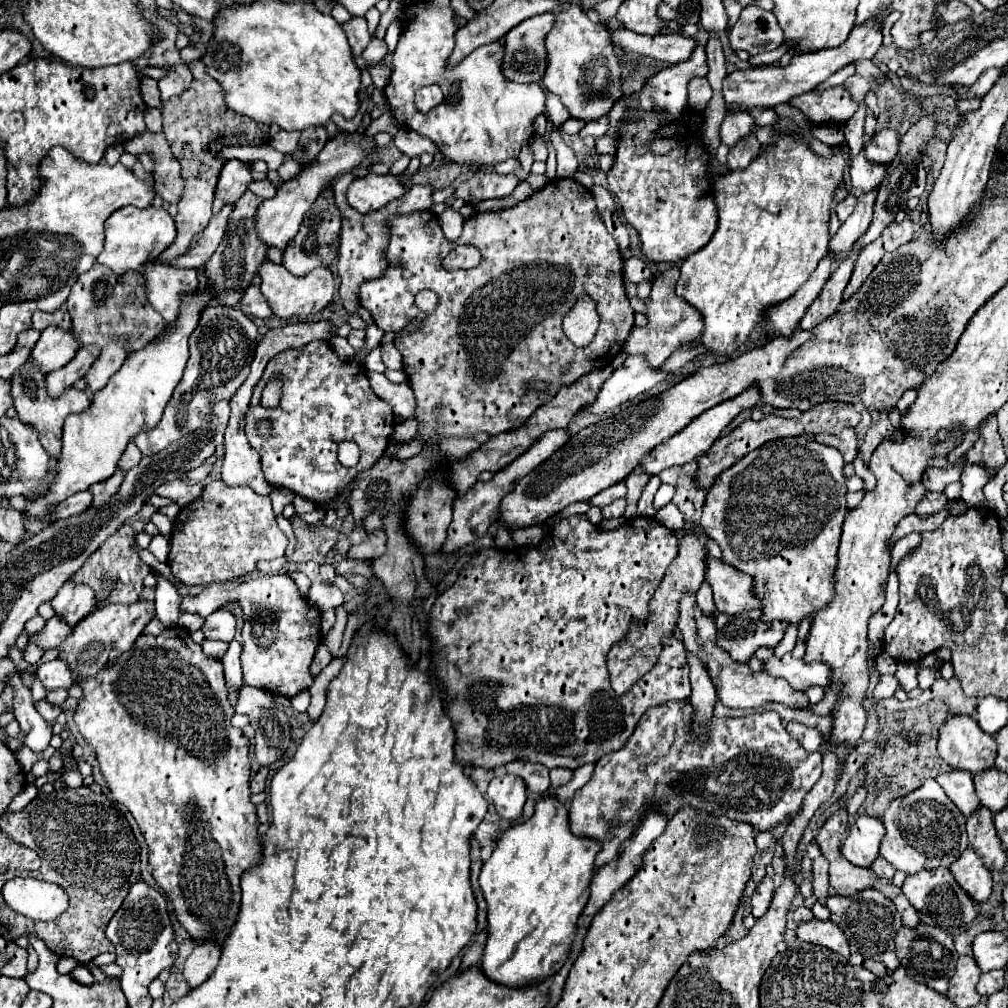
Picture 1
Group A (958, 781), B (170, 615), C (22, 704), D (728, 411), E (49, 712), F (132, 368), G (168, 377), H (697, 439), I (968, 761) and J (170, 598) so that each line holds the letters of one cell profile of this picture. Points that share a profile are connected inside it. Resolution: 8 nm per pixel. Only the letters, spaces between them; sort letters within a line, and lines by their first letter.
A
B J
C
D H
E
F G
I

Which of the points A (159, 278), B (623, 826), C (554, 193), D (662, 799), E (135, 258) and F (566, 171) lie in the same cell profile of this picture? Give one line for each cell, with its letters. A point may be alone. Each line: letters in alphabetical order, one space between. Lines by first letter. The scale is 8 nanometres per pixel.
A
B D
C
E
F

